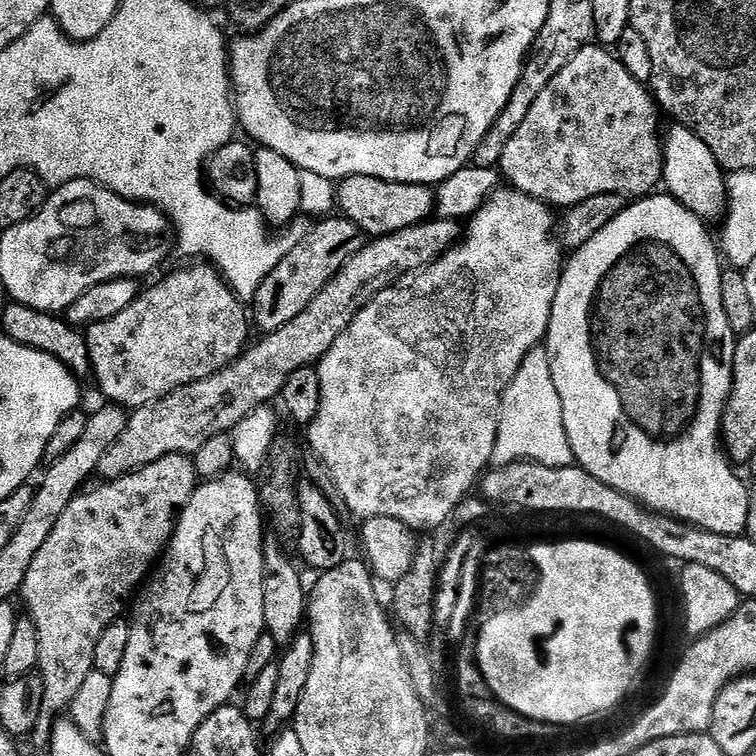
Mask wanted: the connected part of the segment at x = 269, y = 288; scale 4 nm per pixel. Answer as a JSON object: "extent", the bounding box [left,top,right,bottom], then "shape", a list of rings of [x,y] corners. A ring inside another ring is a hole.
{"extent":[254,219,364,333],"shape":[[[321,219],[312,233],[298,242],[298,246],[294,246],[294,250],[290,250],[290,254],[286,254],[262,282],[254,301],[254,324],[261,328],[261,333],[276,332],[286,326],[286,322],[294,322],[294,318],[298,318],[298,314],[302,314],[302,310],[306,310],[313,298],[346,266],[346,262],[364,249],[364,231],[354,222],[334,219]]]}

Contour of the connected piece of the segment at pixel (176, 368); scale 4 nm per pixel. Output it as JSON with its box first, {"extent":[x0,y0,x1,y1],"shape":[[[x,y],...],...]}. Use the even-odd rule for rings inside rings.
{"extent":[86,262,250,410],"shape":[[[192,262],[184,267],[188,268],[180,268],[177,272],[170,273],[165,280],[158,281],[153,288],[145,287],[129,308],[122,310],[122,314],[118,314],[114,319],[92,324],[87,327],[86,335],[88,337],[88,349],[90,350],[94,381],[96,380],[97,386],[100,387],[101,394],[108,399],[105,401],[111,402],[113,405],[125,410],[145,408],[147,404],[158,402],[162,398],[169,396],[171,392],[177,392],[179,388],[185,388],[188,384],[193,384],[202,378],[212,376],[215,372],[221,372],[221,370],[227,368],[233,360],[240,359],[242,353],[245,351],[246,345],[249,343],[249,341],[247,342],[248,324],[250,328],[249,313],[248,316],[244,313],[244,308],[246,308],[245,301],[237,296],[236,291],[225,282],[223,276],[220,275],[218,269],[213,265],[207,262]]]}

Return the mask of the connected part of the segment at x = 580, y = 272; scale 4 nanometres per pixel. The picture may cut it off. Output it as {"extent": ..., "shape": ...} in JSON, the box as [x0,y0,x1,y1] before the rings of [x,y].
{"extent":[546,194,750,536],"shape":[[[653,194],[629,203],[603,228],[590,238],[581,248],[571,253],[572,261],[563,265],[560,273],[558,294],[548,323],[546,351],[550,358],[550,370],[554,374],[554,390],[562,398],[562,422],[566,426],[566,438],[572,447],[575,463],[586,469],[598,482],[606,482],[614,490],[636,500],[641,506],[659,512],[661,516],[672,516],[675,520],[685,520],[696,528],[714,534],[743,536],[748,526],[750,489],[740,481],[737,469],[722,447],[721,424],[724,408],[732,390],[732,371],[738,337],[730,330],[726,310],[722,306],[722,256],[718,244],[712,241],[705,221],[699,220],[686,206],[682,206],[672,196]]]}

